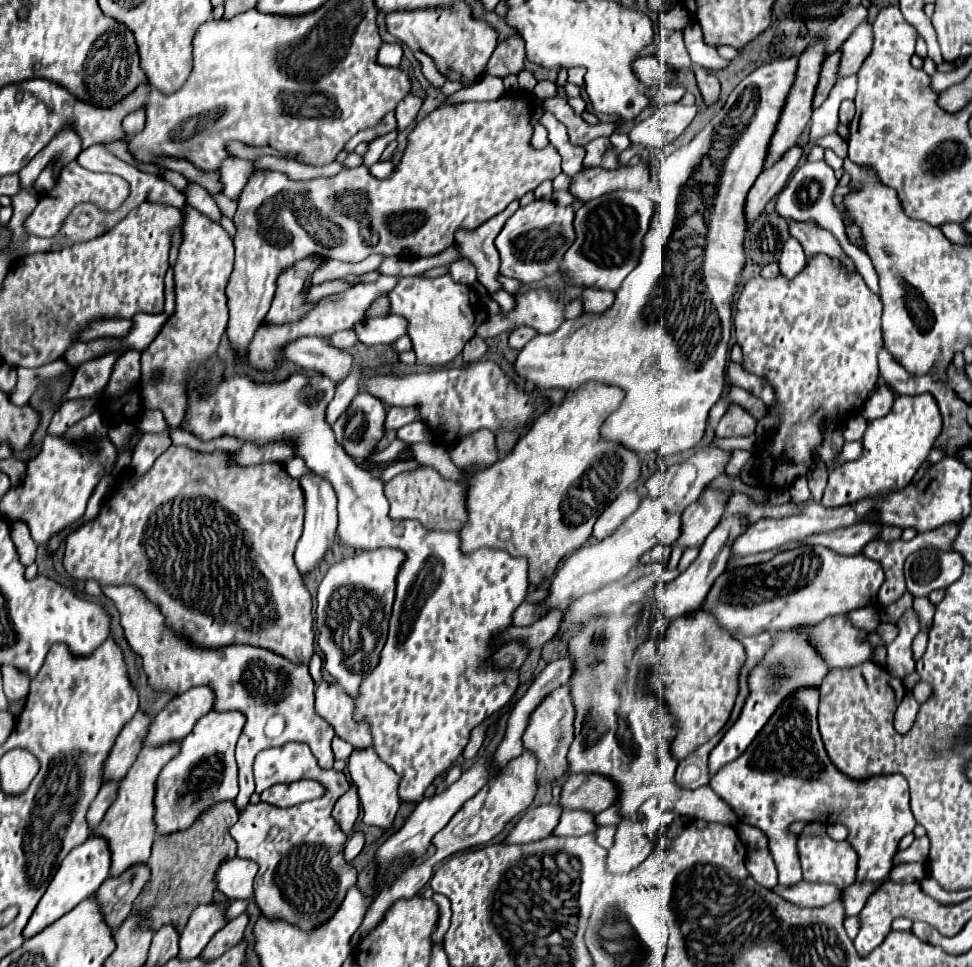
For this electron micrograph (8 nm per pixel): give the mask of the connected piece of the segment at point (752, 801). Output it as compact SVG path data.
M803 686L789 694L749 748L735 760L731 766L723 766L713 778L713 792L725 800L731 810L739 816L741 822L761 828L771 838L771 854L779 870L779 884L789 888L799 884L801 866L795 850L797 836L787 832L787 826L793 822L819 822L819 824L843 824L849 830L849 844L859 854L857 880L859 882L881 882L889 876L893 868L893 856L897 854L899 840L905 834L911 834L915 828L915 816L909 806L909 784L901 774L871 776L865 780L855 780L835 768L827 750L823 746L819 728L817 728L817 704L819 704L819 686Z

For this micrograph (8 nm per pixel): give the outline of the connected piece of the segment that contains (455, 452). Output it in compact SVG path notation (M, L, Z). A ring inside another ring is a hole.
M491 430L473 432L473 434L457 440L447 450L451 452L455 466L459 466L459 468L471 466L475 462L485 464L485 468L487 468L499 458L497 450L495 450L495 436L491 434Z

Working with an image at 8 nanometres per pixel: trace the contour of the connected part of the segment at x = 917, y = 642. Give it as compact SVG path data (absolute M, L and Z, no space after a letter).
M920 631L913 640L913 657L917 662L924 654L928 642L928 634Z

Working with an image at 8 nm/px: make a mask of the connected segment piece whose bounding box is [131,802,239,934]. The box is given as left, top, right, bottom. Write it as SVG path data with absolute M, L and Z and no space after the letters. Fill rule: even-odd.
M223 802L223 806L215 806L203 822L197 822L191 826L191 830L173 834L169 838L157 838L151 850L151 858L147 862L151 870L151 878L141 890L141 894L133 902L131 914L139 918L145 918L145 922L139 922L143 928L159 930L165 924L175 926L175 930L181 934L185 928L191 912L199 904L211 904L213 892L215 892L215 870L219 868L219 862L235 856L235 840L229 834L229 828L237 822L239 812L233 802ZM213 826L215 826L215 852L213 852Z

